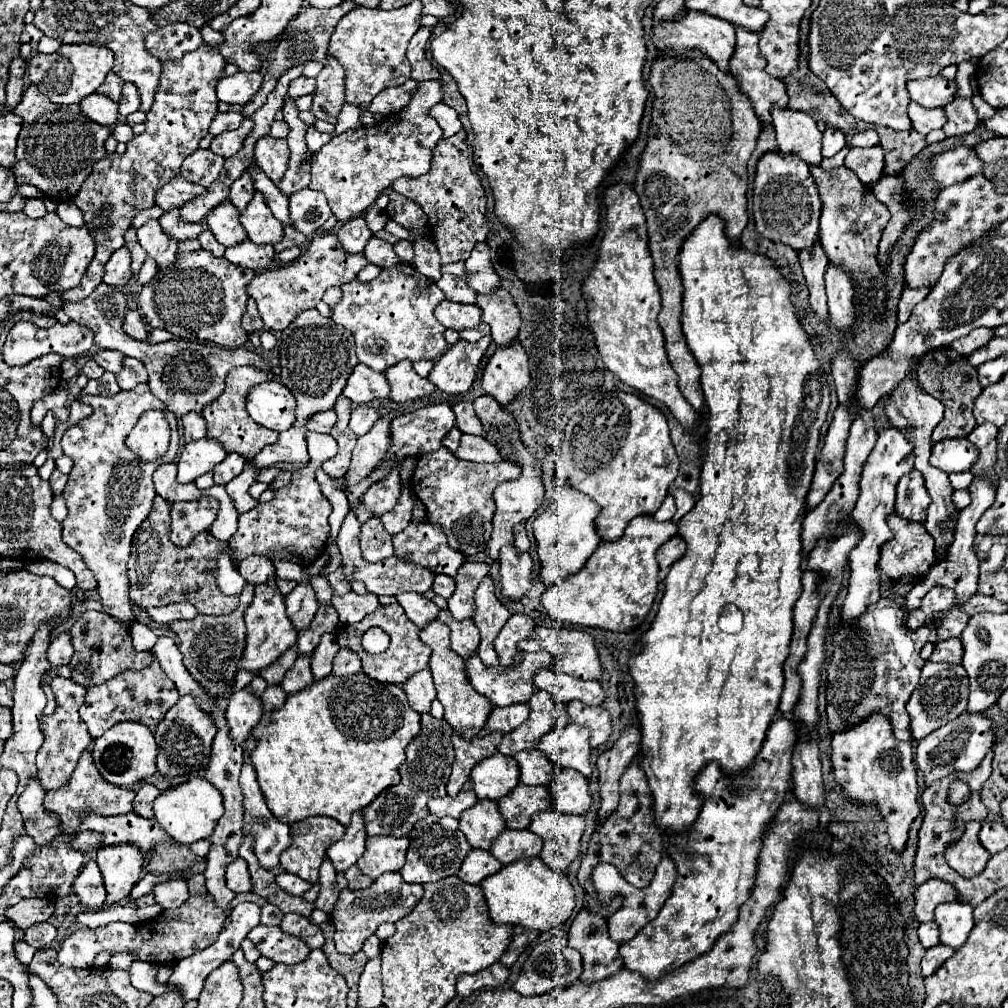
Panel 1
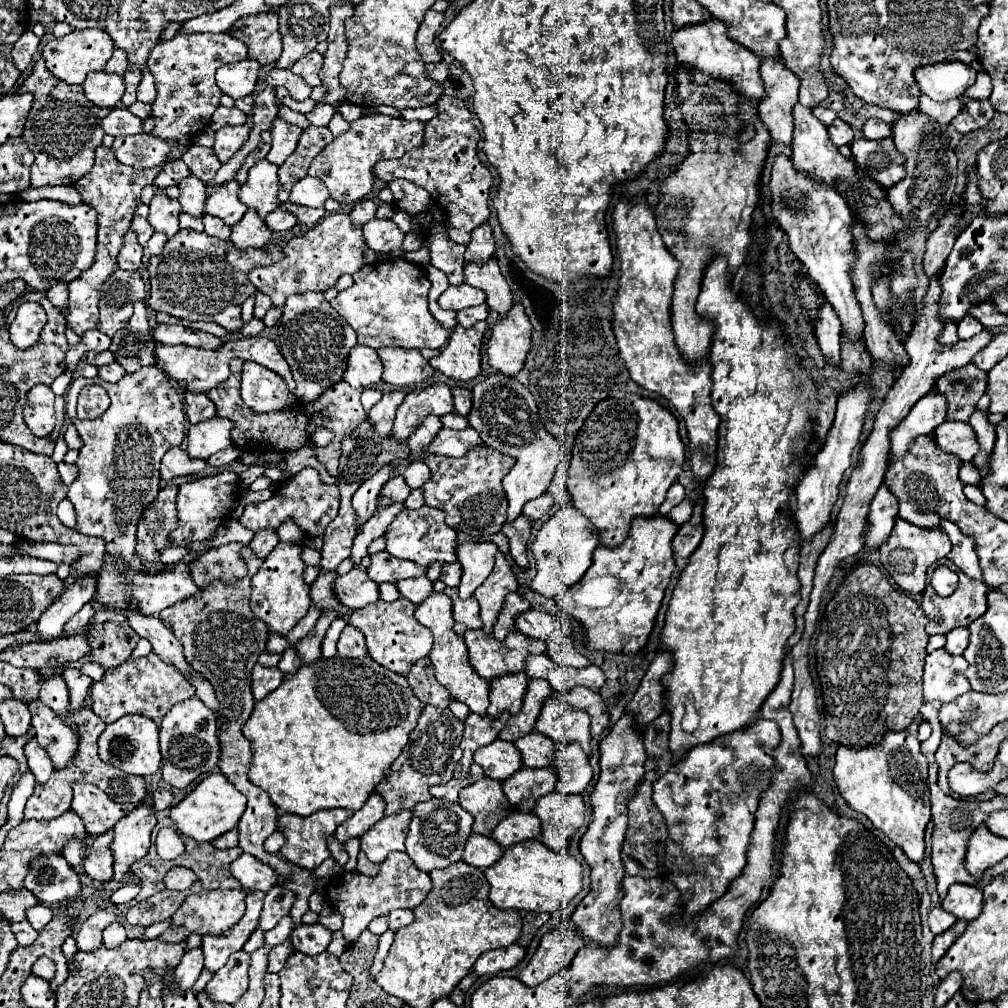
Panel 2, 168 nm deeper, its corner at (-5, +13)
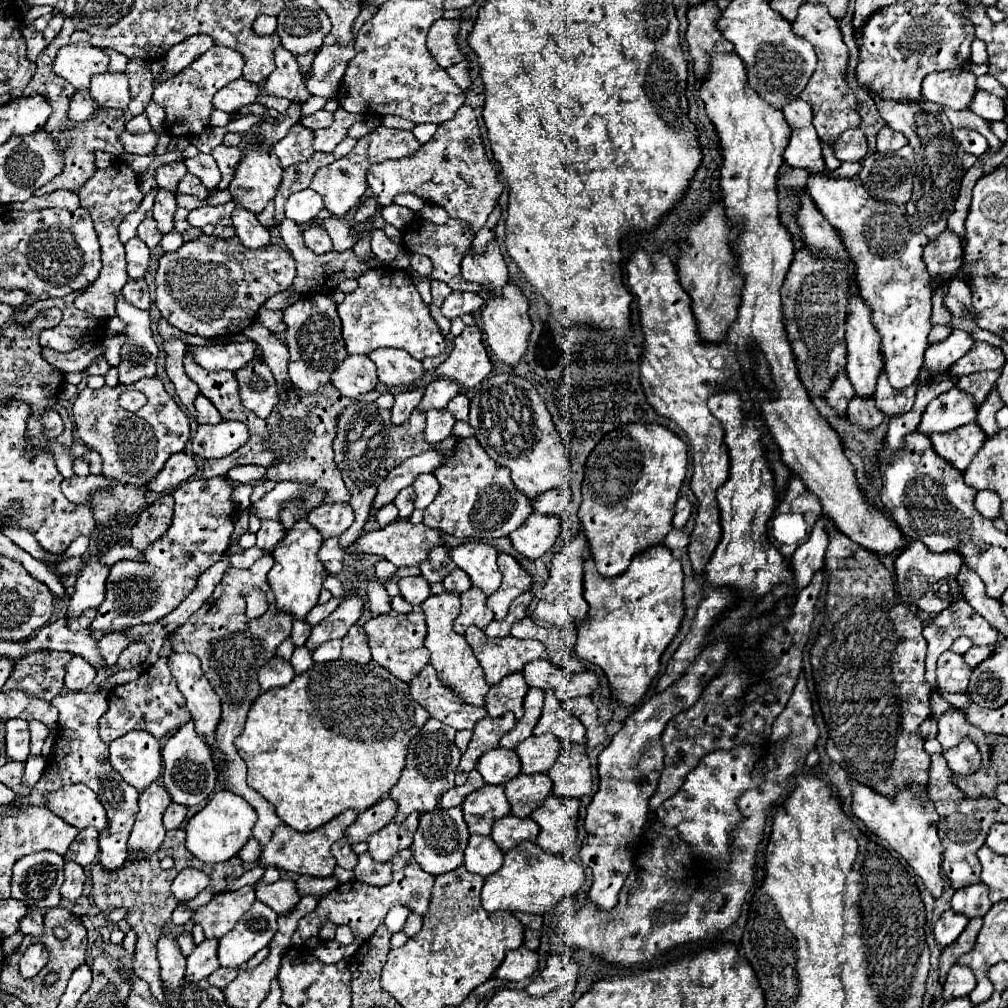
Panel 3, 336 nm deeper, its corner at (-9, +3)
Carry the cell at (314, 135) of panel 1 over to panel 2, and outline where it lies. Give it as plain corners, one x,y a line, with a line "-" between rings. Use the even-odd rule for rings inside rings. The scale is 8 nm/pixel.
316,102
316,106
306,114
306,118
314,124
314,126
328,126
328,122
332,120
336,108
324,104
324,102

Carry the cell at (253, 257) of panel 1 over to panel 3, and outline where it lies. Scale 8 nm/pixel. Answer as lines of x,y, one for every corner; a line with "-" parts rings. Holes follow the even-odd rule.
236,206
236,210
232,212
232,224
234,224
234,230
236,230
236,236
238,240
242,242
242,246
246,248
260,248
260,246
266,246
270,242
270,232
268,228
264,228
256,214
244,210
242,206

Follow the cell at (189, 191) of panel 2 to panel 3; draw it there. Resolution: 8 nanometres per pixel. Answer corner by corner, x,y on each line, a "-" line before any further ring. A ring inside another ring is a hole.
186,174
180,184
178,184
178,192
182,194
192,194
196,196
198,200
206,200
210,196
210,192
200,184
200,180
194,176
194,174

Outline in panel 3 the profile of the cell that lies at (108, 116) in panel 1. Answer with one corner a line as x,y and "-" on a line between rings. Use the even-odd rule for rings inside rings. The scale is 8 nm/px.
104,72
92,78
90,84
90,96
98,102
102,108
118,108
126,110
130,102
130,92
128,92
128,78
126,74
112,74

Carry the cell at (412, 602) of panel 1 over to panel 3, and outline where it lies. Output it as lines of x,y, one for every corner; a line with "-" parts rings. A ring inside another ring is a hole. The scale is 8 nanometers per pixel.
410,576
410,578
402,578
398,582
400,586
400,594
414,606
420,608
420,604
430,596
430,584
422,578
422,576

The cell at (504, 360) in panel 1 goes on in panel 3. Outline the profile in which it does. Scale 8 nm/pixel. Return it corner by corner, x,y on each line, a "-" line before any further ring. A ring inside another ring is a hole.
508,284
502,292
500,298
490,298
484,308
482,308
482,320
484,320
484,332
486,332
486,342
492,350
492,354
506,366
514,368
526,354
528,348
528,338
532,334
532,322
528,318
528,302
520,288

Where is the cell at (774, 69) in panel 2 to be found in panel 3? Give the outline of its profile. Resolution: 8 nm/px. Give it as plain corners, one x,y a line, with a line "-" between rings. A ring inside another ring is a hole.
788,98
788,104
782,108
786,122
792,130
788,146
784,150
784,162
794,168
806,168
808,172
824,170
820,138
812,126
812,108
808,102

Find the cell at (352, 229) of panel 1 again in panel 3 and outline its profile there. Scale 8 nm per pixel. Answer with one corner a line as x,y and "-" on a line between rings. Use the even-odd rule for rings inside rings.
366,198
362,204
360,204
360,208
358,208
358,212
354,214
354,220
356,222
366,222
366,220
370,220
370,218
374,218
376,214
378,214
378,202
374,200
374,198

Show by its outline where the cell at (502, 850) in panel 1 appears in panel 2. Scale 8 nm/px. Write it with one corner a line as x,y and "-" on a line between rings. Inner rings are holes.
510,812
492,832
492,836
504,846
518,844
522,840
540,836
540,818
534,812

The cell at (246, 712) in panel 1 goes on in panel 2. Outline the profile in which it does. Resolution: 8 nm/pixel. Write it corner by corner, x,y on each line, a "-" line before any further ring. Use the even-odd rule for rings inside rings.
256,664
252,670
252,692
254,700
266,698
272,690
276,690
282,682
284,674
278,668
266,668
262,664

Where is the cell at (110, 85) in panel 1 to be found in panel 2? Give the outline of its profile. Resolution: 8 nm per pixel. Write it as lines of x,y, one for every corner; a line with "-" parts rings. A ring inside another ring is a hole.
114,48
112,52
112,58
108,60
108,64
104,66
106,72
114,72
114,74
124,74
126,72
126,66
128,66
128,60
126,60
126,52
120,50
120,48

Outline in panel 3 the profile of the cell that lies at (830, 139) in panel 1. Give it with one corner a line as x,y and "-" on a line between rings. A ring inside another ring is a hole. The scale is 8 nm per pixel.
848,128
834,142
834,152
840,162
860,162
866,156
866,136
858,128

